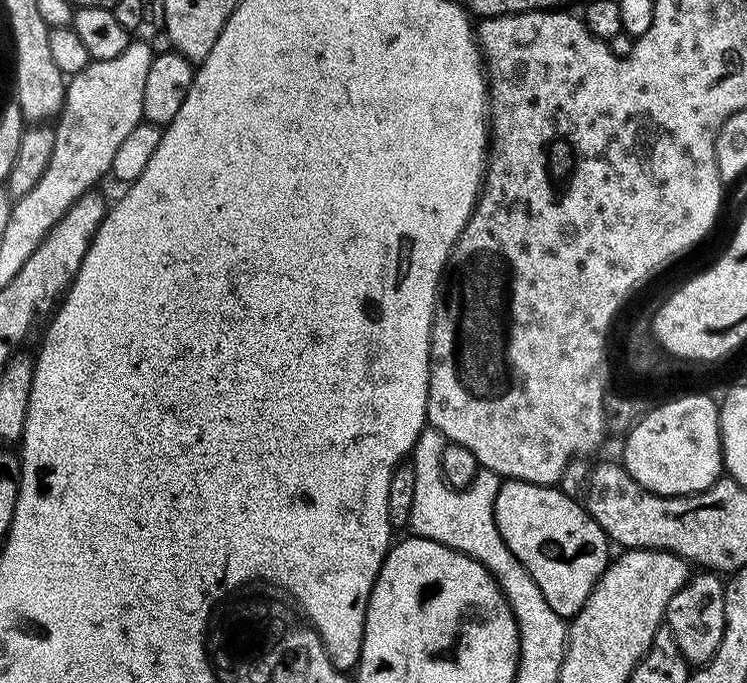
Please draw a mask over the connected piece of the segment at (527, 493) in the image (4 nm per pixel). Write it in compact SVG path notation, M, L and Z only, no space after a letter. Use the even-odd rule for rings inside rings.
M505 479L494 502L494 518L502 542L538 582L550 610L561 618L578 615L610 563L608 535L587 507L579 499L567 497L559 487Z

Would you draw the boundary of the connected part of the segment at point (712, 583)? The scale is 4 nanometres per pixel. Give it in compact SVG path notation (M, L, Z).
M713 572L693 575L678 594L667 604L665 625L674 634L674 640L689 665L707 664L721 645L725 630L725 594L723 579Z

